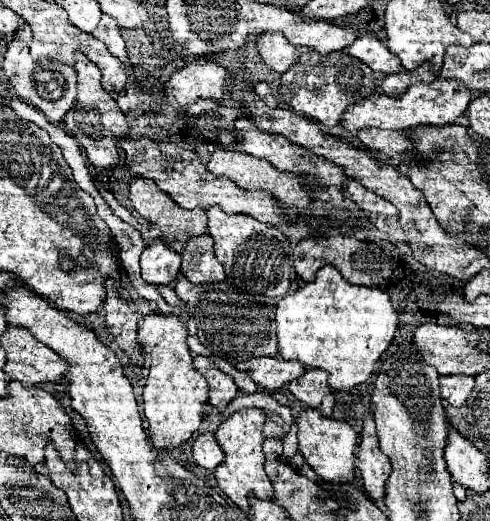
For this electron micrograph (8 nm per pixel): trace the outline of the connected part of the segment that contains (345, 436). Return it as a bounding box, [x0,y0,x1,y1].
[295,409,357,483]

